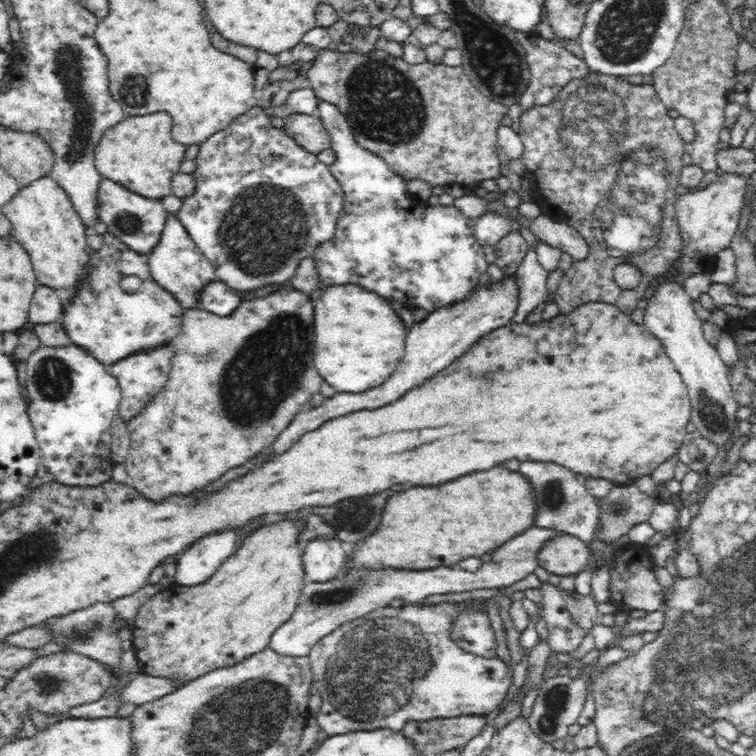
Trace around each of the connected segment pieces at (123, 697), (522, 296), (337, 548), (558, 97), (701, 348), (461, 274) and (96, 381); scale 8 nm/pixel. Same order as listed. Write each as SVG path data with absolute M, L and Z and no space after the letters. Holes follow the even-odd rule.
M140 672L120 692L120 702L122 705L130 704L135 707L156 700L166 693L172 693L181 686L170 679L158 679Z
M528 246L524 257L525 260L515 275L518 287L518 306L511 318L512 323L523 323L526 316L542 304L547 296L546 280L548 280L549 273L539 264L536 250Z
M336 536L331 539L318 537L303 543L302 547L305 575L312 582L332 582L346 564L346 552L342 549L342 541Z
M590 72L565 84L545 105L531 106L524 110L519 116L519 122L518 136L525 147L524 177L529 181L534 202L542 214L573 228L589 246L588 258L573 262L552 296L560 314L568 314L592 301L613 304L628 314L632 313L638 302L650 292L650 282L666 273L682 254L683 240L679 236L678 227L662 228L666 192L674 190L666 170L666 160L658 150L642 148L642 144L648 144L656 130L668 122L668 108L652 84L634 85L614 74L610 76ZM636 190L646 194L646 202L633 198ZM622 264L634 266L642 272L639 285L632 290L622 288L616 280L615 271Z
M662 282L652 291L643 310L643 324L662 343L663 350L688 388L691 421L696 431L718 446L726 448L736 435L739 421L736 418L739 405L734 398L726 363L718 354L717 348L706 340L703 321L696 316L692 306L692 296L678 282Z
M319 101L316 115L320 117L324 128L326 128L327 132L330 134L330 149L336 154L337 162L330 165L329 168L331 172L333 172L334 177L336 177L336 180L338 180L338 183L341 184L341 188L345 190L345 203L341 210L341 216L338 216L337 228L334 230L333 238L322 244L313 252L312 258L315 261L321 282L326 283L328 287L332 285L358 284L368 290L378 293L381 297L396 298L398 302L402 302L407 308L424 308L424 310L427 310L429 313L462 302L462 300L466 300L468 296L473 295L473 293L477 291L478 284L480 284L480 276L487 273L489 264L485 260L482 245L478 244L476 237L473 235L473 227L468 226L468 220L463 212L453 205L442 206L438 204L438 206L435 207L428 206L428 208L426 208L426 206L424 206L424 213L416 213L415 208L418 206L419 202L407 192L405 178L390 171L388 164L381 157L374 155L374 153L358 145L353 134L353 129L350 128L348 122L346 122L345 113L334 104L330 104L326 101Z
M41 345L26 360L26 390L28 390L29 416L40 445L42 465L53 475L54 480L70 486L98 486L111 480L115 462L111 460L109 446L111 422L121 404L121 388L118 379L86 348L69 345Z

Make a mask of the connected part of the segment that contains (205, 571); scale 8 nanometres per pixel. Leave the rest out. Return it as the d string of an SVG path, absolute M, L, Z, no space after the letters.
M236 530L199 538L176 557L174 583L194 586L206 582L237 548Z

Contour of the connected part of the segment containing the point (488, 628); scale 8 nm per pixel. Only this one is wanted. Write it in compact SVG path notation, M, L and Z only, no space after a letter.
M467 609L454 622L451 636L455 644L465 652L485 657L496 654L496 634L484 613Z

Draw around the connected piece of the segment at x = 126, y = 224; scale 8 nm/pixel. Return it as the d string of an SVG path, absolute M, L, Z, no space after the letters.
M103 177L99 182L97 216L107 226L107 232L117 236L128 248L148 255L162 234L168 212L158 199L150 199L125 186Z

